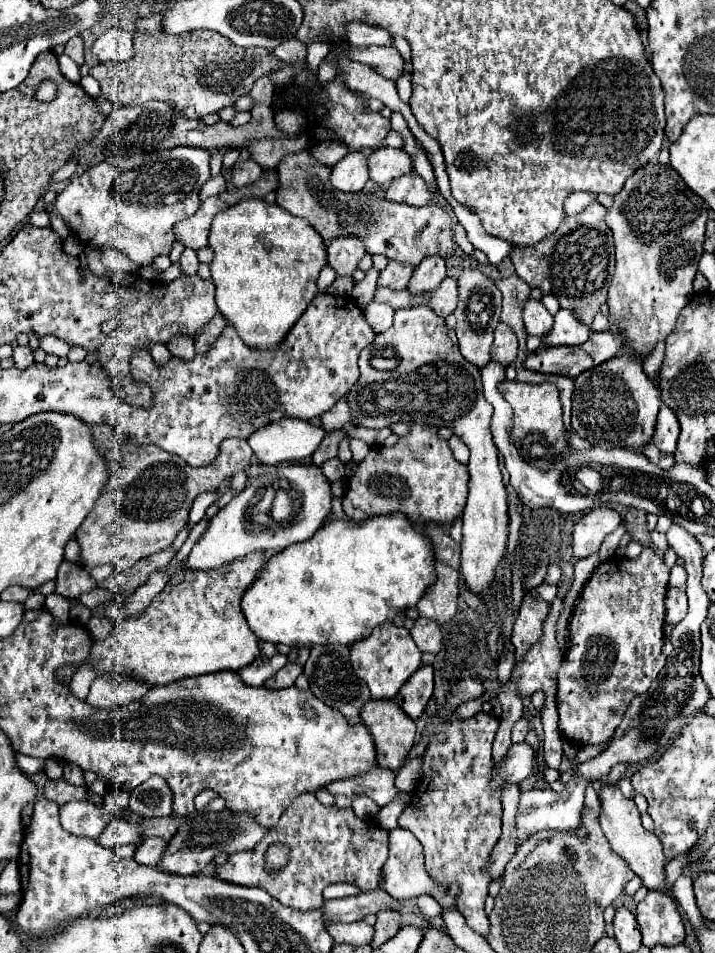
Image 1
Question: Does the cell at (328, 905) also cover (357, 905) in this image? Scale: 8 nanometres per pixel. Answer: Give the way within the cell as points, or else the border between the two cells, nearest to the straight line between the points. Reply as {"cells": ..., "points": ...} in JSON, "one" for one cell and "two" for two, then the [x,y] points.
{"cells":"one","points":[[342,907]]}

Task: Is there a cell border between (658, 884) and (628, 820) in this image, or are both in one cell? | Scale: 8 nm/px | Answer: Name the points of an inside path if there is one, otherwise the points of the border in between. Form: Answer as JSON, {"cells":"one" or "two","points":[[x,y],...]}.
{"cells":"one","points":[[642,853]]}

